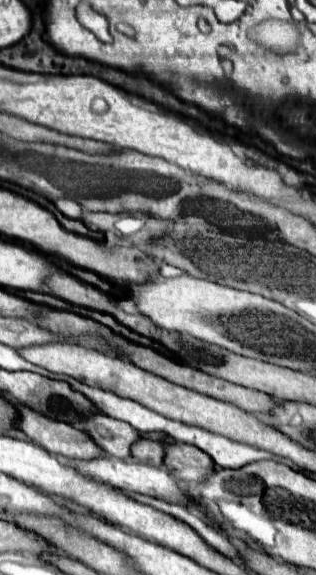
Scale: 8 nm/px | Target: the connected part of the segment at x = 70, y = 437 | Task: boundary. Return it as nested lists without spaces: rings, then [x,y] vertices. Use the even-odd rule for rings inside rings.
[[[27,405],[19,407],[19,431],[25,433],[33,443],[41,445],[53,455],[67,459],[95,459],[105,453],[87,437],[87,433],[43,413],[29,409]]]

